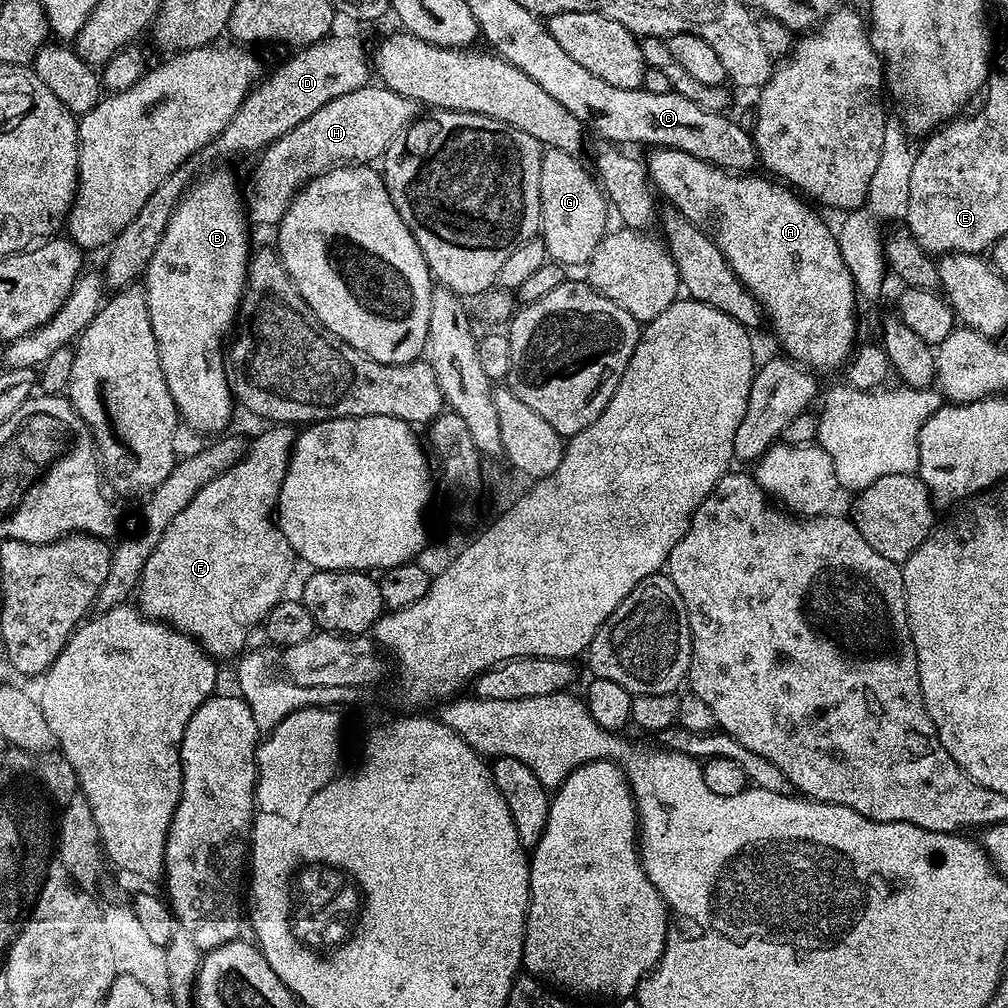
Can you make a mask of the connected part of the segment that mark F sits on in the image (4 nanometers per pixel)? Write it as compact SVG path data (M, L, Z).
M290 424L268 426L248 446L244 459L230 466L192 498L182 514L166 526L154 554L144 567L138 585L138 607L150 620L171 624L185 636L192 637L209 656L239 657L252 631L263 625L272 607L285 599L288 579L292 576L294 553L274 519L276 498L286 476L292 448L296 445L297 429Z

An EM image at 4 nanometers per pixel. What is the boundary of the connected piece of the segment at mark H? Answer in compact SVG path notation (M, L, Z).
M369 83L366 88L359 88L350 94L342 94L342 98L334 98L322 106L306 122L294 126L286 134L282 134L273 144L268 145L259 153L256 165L248 176L248 185L242 188L242 199L246 205L246 216L253 225L272 224L279 225L280 219L286 214L290 202L297 192L312 179L313 176L321 176L333 166L347 164L349 162L372 162L372 159L383 157L384 152L394 142L396 136L401 135L404 129L417 119L418 104L415 100L406 98L394 90L385 88L379 83Z

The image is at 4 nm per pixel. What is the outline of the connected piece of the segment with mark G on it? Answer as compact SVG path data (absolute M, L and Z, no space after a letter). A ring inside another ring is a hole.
M557 148L540 157L540 232L549 261L565 266L587 265L610 228L610 205L593 173L580 162Z

